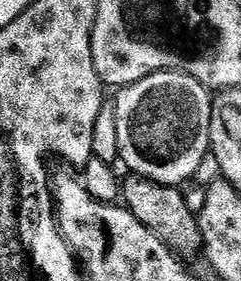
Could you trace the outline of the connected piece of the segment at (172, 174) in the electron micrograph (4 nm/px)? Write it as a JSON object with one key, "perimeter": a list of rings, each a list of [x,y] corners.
{"perimeter":[[[159,70],[155,74],[145,76],[145,80],[137,80],[132,86],[124,86],[118,91],[117,96],[114,95],[113,101],[115,103],[115,111],[117,112],[117,144],[119,145],[119,156],[122,165],[127,165],[132,175],[148,178],[157,184],[165,184],[166,186],[182,187],[183,182],[190,183],[196,177],[198,168],[201,165],[201,160],[209,153],[211,149],[211,141],[209,140],[209,124],[211,123],[211,99],[213,97],[212,91],[207,87],[202,86],[201,83],[193,76],[181,73],[180,70]]]}

